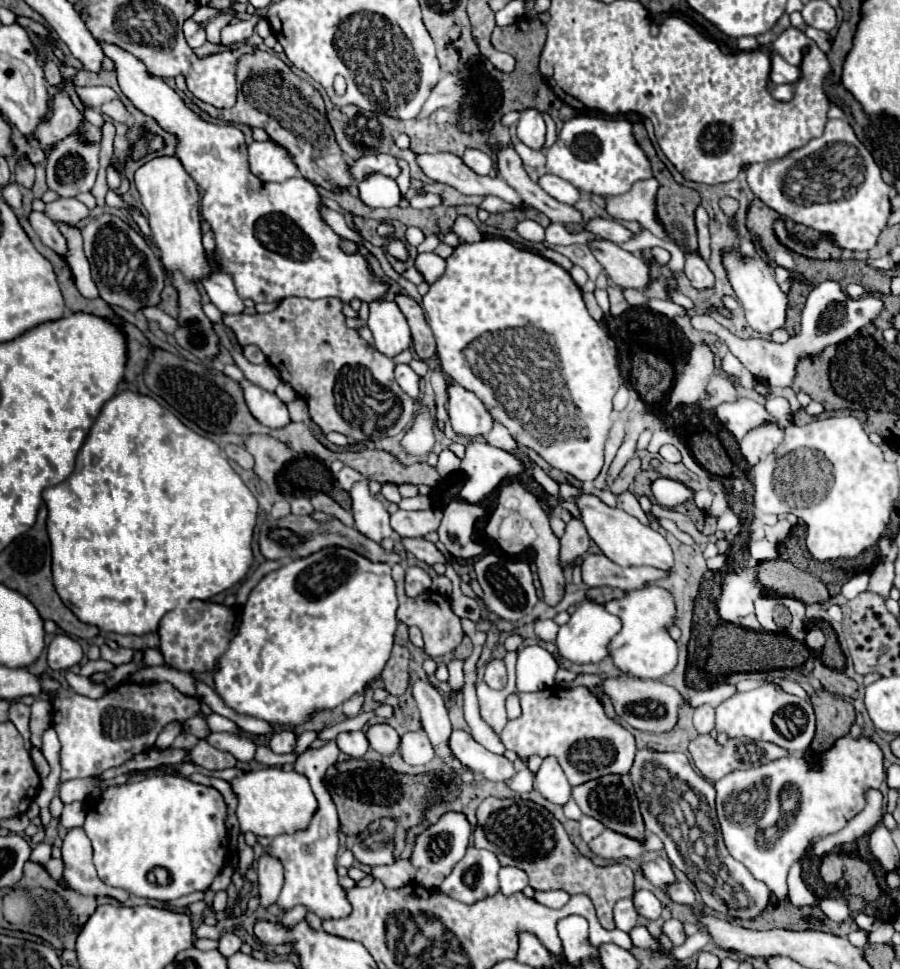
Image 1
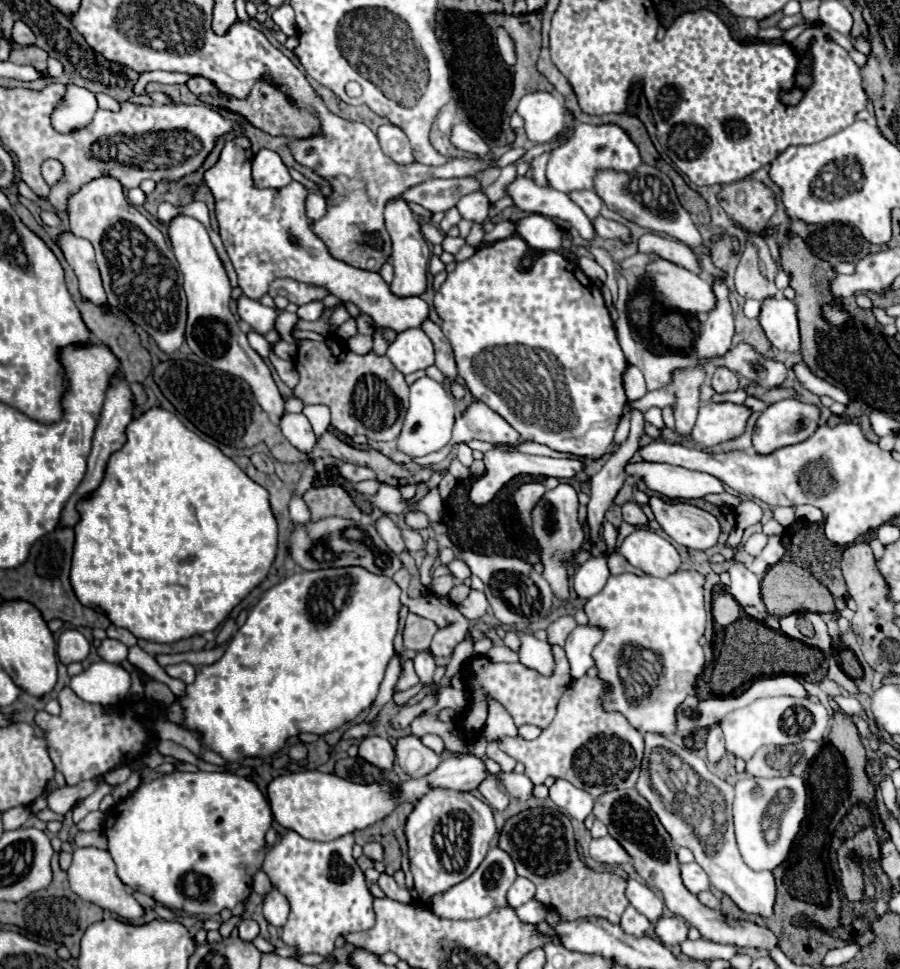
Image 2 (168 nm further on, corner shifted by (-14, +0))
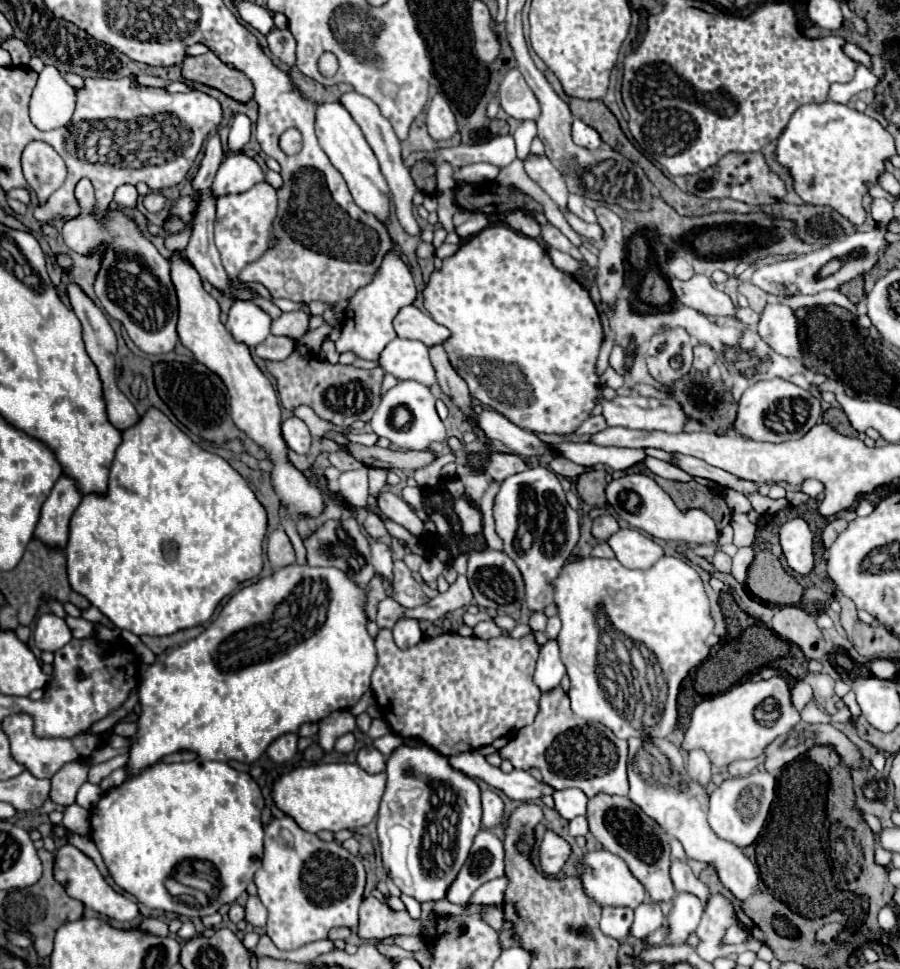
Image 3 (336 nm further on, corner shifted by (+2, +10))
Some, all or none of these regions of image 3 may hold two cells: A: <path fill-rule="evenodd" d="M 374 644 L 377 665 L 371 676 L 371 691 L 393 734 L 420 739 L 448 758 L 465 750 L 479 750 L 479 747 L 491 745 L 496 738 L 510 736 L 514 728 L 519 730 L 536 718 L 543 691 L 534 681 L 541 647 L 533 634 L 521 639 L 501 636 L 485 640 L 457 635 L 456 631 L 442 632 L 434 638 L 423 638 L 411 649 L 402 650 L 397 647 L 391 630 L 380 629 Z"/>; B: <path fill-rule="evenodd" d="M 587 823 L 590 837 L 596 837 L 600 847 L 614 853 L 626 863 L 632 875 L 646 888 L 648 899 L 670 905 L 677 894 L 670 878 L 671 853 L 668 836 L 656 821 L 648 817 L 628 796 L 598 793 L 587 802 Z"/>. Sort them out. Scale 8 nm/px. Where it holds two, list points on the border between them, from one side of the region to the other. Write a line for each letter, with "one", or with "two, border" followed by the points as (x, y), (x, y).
A: one
B: one

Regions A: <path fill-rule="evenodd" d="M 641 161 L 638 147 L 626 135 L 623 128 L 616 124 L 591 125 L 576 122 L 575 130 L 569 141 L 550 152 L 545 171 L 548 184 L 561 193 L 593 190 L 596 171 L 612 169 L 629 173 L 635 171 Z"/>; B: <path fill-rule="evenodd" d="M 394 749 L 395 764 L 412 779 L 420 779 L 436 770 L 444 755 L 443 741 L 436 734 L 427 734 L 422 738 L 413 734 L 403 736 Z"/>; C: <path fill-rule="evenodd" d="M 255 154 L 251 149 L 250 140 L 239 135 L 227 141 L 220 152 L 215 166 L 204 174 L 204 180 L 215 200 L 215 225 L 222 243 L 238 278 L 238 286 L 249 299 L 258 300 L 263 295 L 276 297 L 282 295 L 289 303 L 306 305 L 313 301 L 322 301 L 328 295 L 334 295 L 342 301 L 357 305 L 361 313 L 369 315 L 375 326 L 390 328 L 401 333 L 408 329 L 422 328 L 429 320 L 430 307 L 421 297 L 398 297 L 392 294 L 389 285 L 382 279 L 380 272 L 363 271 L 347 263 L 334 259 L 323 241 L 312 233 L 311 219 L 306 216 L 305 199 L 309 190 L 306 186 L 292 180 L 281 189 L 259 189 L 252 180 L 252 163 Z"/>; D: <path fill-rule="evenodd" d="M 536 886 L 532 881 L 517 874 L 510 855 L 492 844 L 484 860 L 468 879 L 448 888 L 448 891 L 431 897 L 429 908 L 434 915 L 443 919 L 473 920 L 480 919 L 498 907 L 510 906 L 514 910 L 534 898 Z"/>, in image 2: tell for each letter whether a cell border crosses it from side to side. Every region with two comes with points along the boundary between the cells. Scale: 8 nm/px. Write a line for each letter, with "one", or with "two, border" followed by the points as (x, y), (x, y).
A: one
B: two, border (420, 738), (426, 746), (442, 755)
C: two, border (267, 293), (268, 286), (278, 277), (289, 277), (302, 282), (323, 286), (331, 293)
D: two, border (518, 875), (507, 888), (505, 895), (507, 905)

